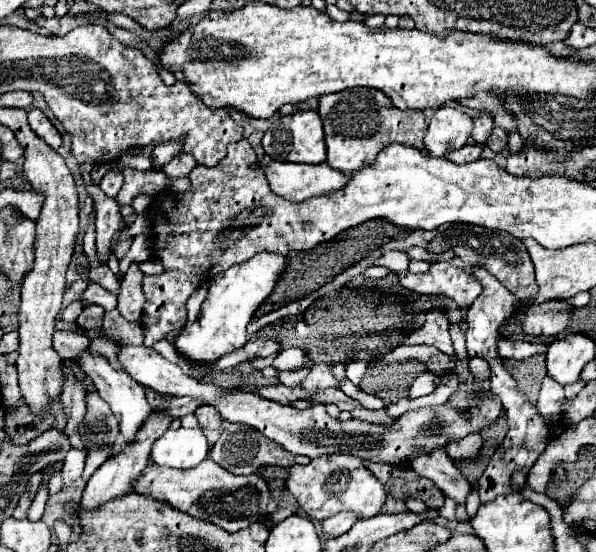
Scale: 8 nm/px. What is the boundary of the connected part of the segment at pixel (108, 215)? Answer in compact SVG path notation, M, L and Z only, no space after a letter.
M82 165L80 171L82 171L82 177L84 177L86 189L88 189L88 193L94 201L94 207L96 207L96 253L98 253L98 261L106 265L110 251L112 251L112 237L114 237L114 233L124 229L122 215L118 211L116 199L104 195L100 191L100 187L96 187L92 183L90 173L84 169L84 165Z

